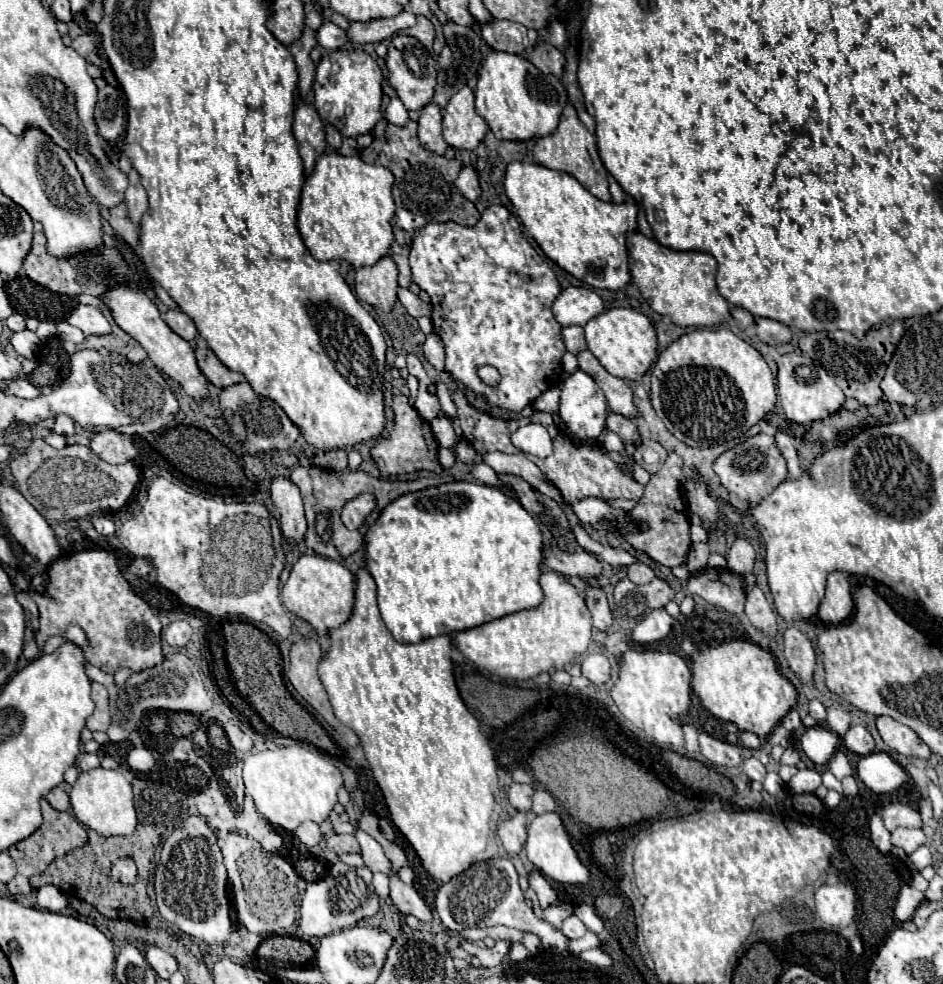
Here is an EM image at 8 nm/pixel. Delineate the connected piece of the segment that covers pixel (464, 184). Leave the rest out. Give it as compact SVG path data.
M463 166L461 174L457 176L455 186L467 200L477 202L477 198L481 194L481 188L479 188L479 178L477 178L477 172L475 172L473 166Z

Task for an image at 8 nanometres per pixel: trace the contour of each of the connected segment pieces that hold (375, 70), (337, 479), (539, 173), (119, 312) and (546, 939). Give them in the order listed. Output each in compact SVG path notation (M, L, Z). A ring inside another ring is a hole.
M335 50L325 54L317 64L313 84L313 104L323 122L333 124L341 136L367 134L381 120L381 68L363 50Z
M323 468L317 470L317 474L319 476L315 476L315 506L305 512L305 516L307 516L305 544L313 552L317 552L321 556L327 556L327 558L333 558L333 560L343 560L343 558L351 556L353 552L357 552L359 548L363 548L363 532L361 530L347 530L341 522L341 510L351 498L357 498L359 494L365 494L365 492L373 492L373 496L377 498L377 512L371 520L371 524L373 524L379 518L381 510L387 504L391 504L393 500L397 500L399 496L409 494L409 492L417 492L417 490L425 490L429 486L439 486L447 480L453 480L451 476L433 476L433 478L417 478L413 482L389 482L389 480L377 480L377 478L373 478L373 476L369 476L361 470L329 472L329 470L323 470ZM327 474L331 474L331 476L327 476Z
M529 162L507 164L503 186L525 232L539 244L549 260L593 288L621 290L629 284L625 234L637 228L635 204L603 202L585 190L571 174Z
M117 284L111 286L109 292L103 296L103 302L109 306L115 322L131 336L135 338L149 354L151 362L167 376L171 376L173 380L177 380L181 384L181 388L185 390L187 396L195 398L195 400L207 400L209 392L207 392L207 378L203 376L203 372L197 366L195 360L195 352L191 348L189 342L185 342L181 336L177 336L163 320L161 314L157 310L157 306L151 302L151 298L145 292L133 292L129 286L125 284Z
M491 858L473 864L469 870L457 874L449 882L441 884L435 898L435 910L441 916L441 922L451 930L465 930L465 928L487 928L495 924L511 926L521 932L537 934L543 942L543 948L563 952L567 950L569 938L553 928L545 920L537 920L533 910L525 904L523 892L519 888L517 870L507 858Z

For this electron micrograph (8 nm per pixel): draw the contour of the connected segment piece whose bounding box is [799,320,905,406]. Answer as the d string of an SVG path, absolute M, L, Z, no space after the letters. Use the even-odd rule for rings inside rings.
M901 320L893 322L891 326L881 326L879 330L877 328L869 330L863 340L859 340L853 334L843 332L843 330L813 332L813 334L801 336L799 348L817 366L823 366L829 374L833 374L837 386L843 390L845 396L855 398L861 406L875 406L883 398L879 382L885 374L885 366L891 362L893 350L897 348L897 342L901 340L903 332L905 332L905 328L903 328Z

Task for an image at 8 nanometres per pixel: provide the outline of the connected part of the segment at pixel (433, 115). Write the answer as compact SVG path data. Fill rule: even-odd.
M425 104L421 108L421 116L419 116L419 128L417 128L417 136L419 136L419 144L429 150L435 152L439 156L445 154L447 142L441 136L441 110L435 104Z

